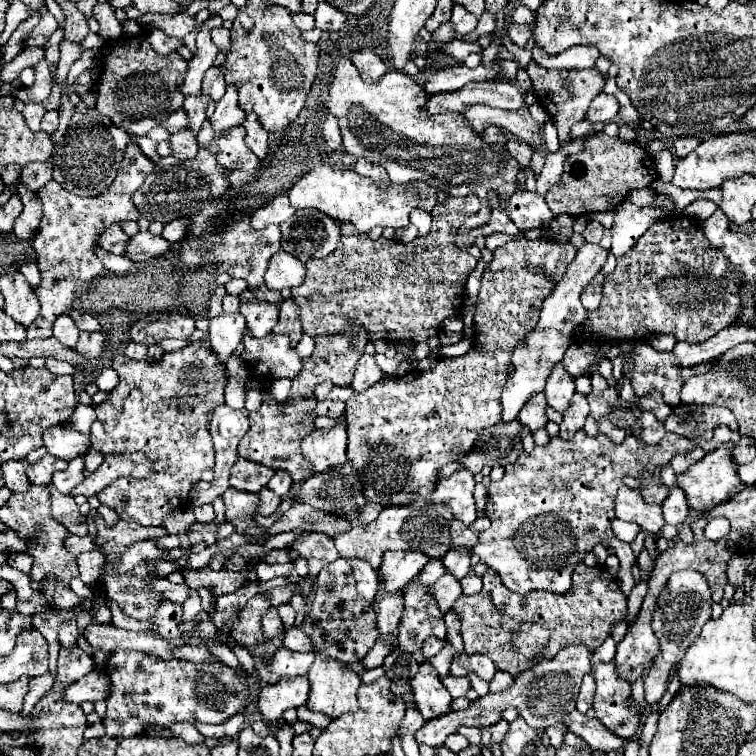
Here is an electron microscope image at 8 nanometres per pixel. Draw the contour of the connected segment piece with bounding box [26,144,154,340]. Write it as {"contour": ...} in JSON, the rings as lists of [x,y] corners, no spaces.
{"contour":[[[130,144],[124,160],[122,170],[118,170],[118,176],[114,178],[112,186],[96,196],[96,198],[82,198],[68,190],[64,190],[60,184],[50,180],[44,188],[38,190],[38,196],[44,206],[44,216],[40,220],[38,234],[32,240],[32,246],[38,256],[38,268],[42,274],[42,284],[36,290],[36,296],[42,304],[38,318],[32,322],[32,326],[26,328],[26,338],[50,338],[52,336],[52,324],[56,316],[60,316],[64,310],[72,308],[74,294],[84,284],[92,282],[104,266],[94,254],[96,250],[96,238],[100,236],[100,230],[106,230],[114,222],[126,222],[126,220],[138,220],[140,214],[132,202],[132,192],[142,186],[144,178],[154,170],[154,164],[142,154],[142,150],[136,144]]]}

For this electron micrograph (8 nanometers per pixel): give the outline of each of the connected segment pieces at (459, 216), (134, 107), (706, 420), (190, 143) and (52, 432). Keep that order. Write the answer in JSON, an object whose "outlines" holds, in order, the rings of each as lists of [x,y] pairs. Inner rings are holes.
{"outlines":[[[[468,194],[462,198],[448,198],[440,202],[436,210],[432,210],[432,232],[424,238],[416,238],[410,244],[394,242],[388,238],[370,240],[366,234],[360,234],[354,226],[342,224],[342,238],[338,248],[326,258],[316,258],[306,264],[306,280],[302,286],[292,288],[292,298],[300,308],[300,320],[304,332],[310,336],[316,334],[336,334],[348,326],[350,318],[358,318],[364,322],[370,340],[386,340],[388,344],[398,342],[422,342],[430,336],[438,336],[442,332],[442,322],[446,316],[458,314],[464,306],[464,284],[468,274],[476,266],[476,258],[456,246],[456,234],[460,226],[480,210],[480,198],[476,194]]],[[[144,34],[134,38],[122,36],[108,46],[102,58],[96,110],[112,118],[112,122],[128,130],[128,134],[146,136],[150,128],[162,126],[172,110],[182,108],[184,96],[180,96],[180,82],[184,82],[186,66],[188,62],[178,54],[156,54]]],[[[698,406],[694,412],[678,408],[674,414],[670,414],[670,418],[664,424],[666,430],[676,432],[680,436],[706,438],[706,440],[712,440],[712,432],[718,426],[728,426],[730,430],[738,432],[734,414],[728,408],[718,406]]],[[[180,130],[180,132],[172,134],[168,138],[168,144],[172,148],[172,156],[176,156],[178,160],[194,158],[198,152],[198,142],[196,142],[196,138],[192,138],[192,134],[188,134],[188,130]]],[[[56,424],[44,432],[44,448],[48,454],[64,460],[76,458],[88,446],[84,434],[72,430],[70,424]]]]}

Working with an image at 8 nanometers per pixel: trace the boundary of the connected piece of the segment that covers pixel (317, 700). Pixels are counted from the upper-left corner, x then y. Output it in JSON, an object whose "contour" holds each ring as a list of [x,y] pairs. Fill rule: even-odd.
{"contour":[[[316,654],[318,660],[312,664],[308,674],[310,696],[308,710],[324,712],[330,718],[338,718],[348,712],[358,710],[356,690],[360,686],[360,676],[356,672],[344,672],[344,664],[336,662],[324,654]]]}

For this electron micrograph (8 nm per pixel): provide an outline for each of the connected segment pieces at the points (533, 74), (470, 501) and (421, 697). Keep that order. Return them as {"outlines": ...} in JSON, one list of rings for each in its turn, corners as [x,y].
{"outlines":[[[[534,60],[526,66],[526,72],[532,80],[532,92],[536,96],[536,100],[542,104],[542,108],[552,116],[552,122],[558,128],[558,138],[560,144],[568,144],[568,132],[572,128],[572,124],[576,124],[578,120],[584,120],[584,108],[590,106],[592,98],[596,98],[596,94],[602,92],[606,78],[596,70],[548,70],[538,66]]],[[[458,470],[452,476],[438,480],[436,490],[432,492],[432,502],[448,506],[456,520],[470,526],[476,520],[474,486],[474,476],[468,470]]],[[[424,662],[420,666],[420,672],[416,674],[416,678],[412,678],[412,688],[416,706],[426,722],[450,712],[452,696],[448,694],[448,690],[444,690],[444,686],[440,686],[438,672],[430,662]]]]}

